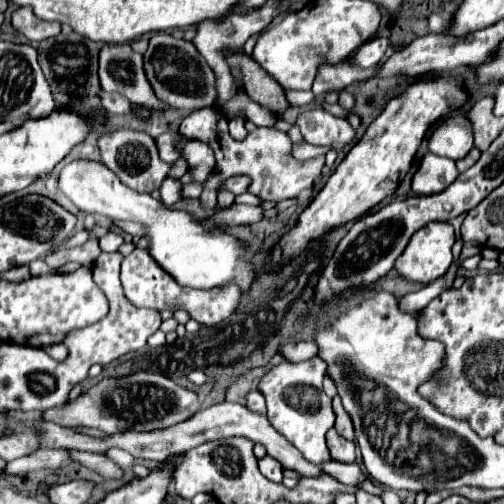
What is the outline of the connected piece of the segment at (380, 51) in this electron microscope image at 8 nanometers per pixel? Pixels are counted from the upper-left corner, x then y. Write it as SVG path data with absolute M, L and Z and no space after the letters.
M375 36L373 40L361 44L361 46L357 48L357 52L351 56L351 60L353 60L353 64L357 64L357 66L361 66L361 68L373 66L373 64L377 64L377 62L385 56L385 52L387 52L389 46L391 46L389 38L379 38L379 36Z

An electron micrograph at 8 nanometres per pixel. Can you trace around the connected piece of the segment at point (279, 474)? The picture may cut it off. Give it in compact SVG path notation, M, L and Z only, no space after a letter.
M269 456L261 458L261 460L259 460L259 470L261 470L261 474L263 474L265 478L269 478L271 482L277 482L277 484L283 482L283 466L281 466L275 458L269 458Z

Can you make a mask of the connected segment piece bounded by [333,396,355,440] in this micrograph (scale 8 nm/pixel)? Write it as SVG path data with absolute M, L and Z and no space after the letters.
M335 396L335 398L333 398L333 410L335 410L335 416L337 416L337 420L335 420L335 428L337 428L337 432L339 432L343 438L353 440L353 438L355 438L353 422L351 422L347 410L341 406L341 396Z

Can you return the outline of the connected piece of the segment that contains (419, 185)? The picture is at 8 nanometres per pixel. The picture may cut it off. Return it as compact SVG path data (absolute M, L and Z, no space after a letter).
M425 154L417 172L413 174L411 190L421 196L431 196L439 194L445 190L455 178L459 176L459 170L453 160L449 158L439 158L435 154Z

